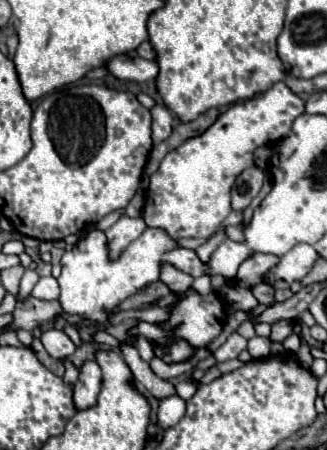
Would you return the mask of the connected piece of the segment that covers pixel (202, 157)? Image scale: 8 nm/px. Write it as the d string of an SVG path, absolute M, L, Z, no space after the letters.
M277 82L267 92L229 106L217 122L201 136L171 150L159 170L151 176L143 218L151 228L163 228L173 238L209 238L231 212L229 190L235 178L253 164L253 152L285 136L297 116L305 112L305 102L293 94L285 82Z

